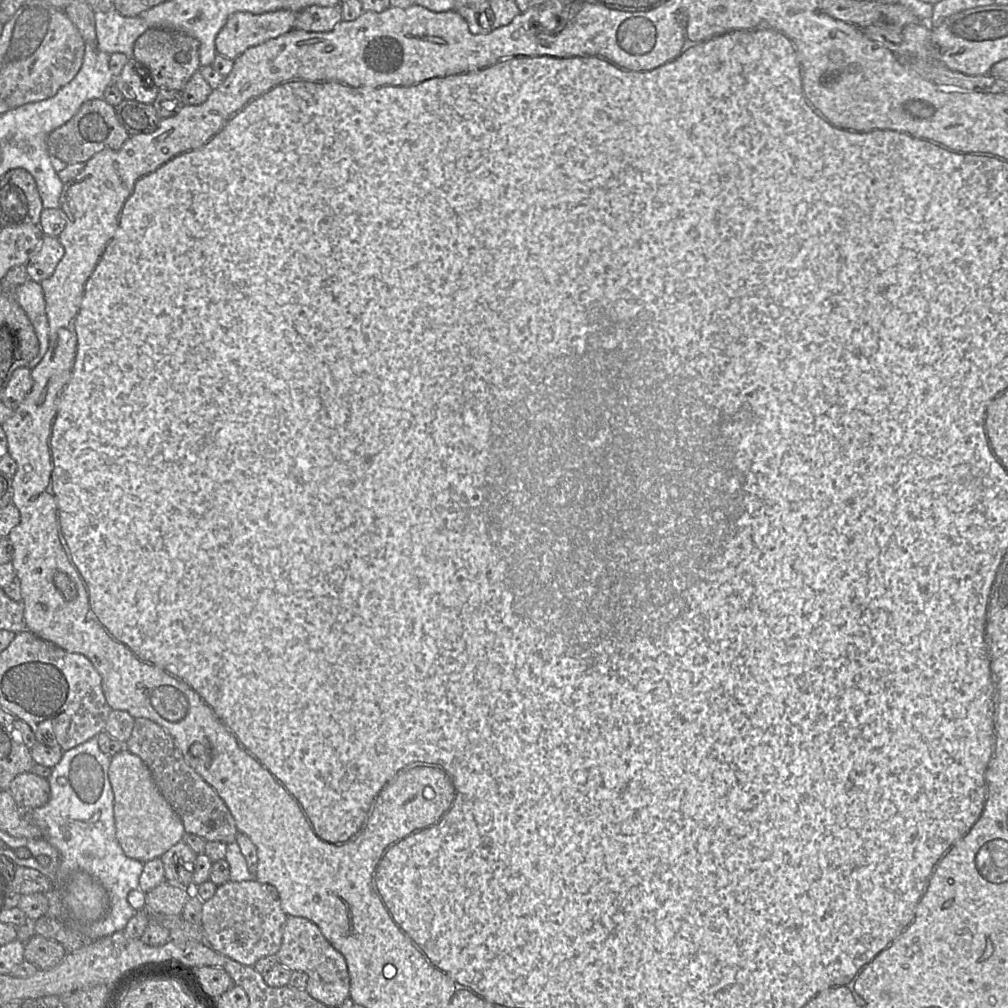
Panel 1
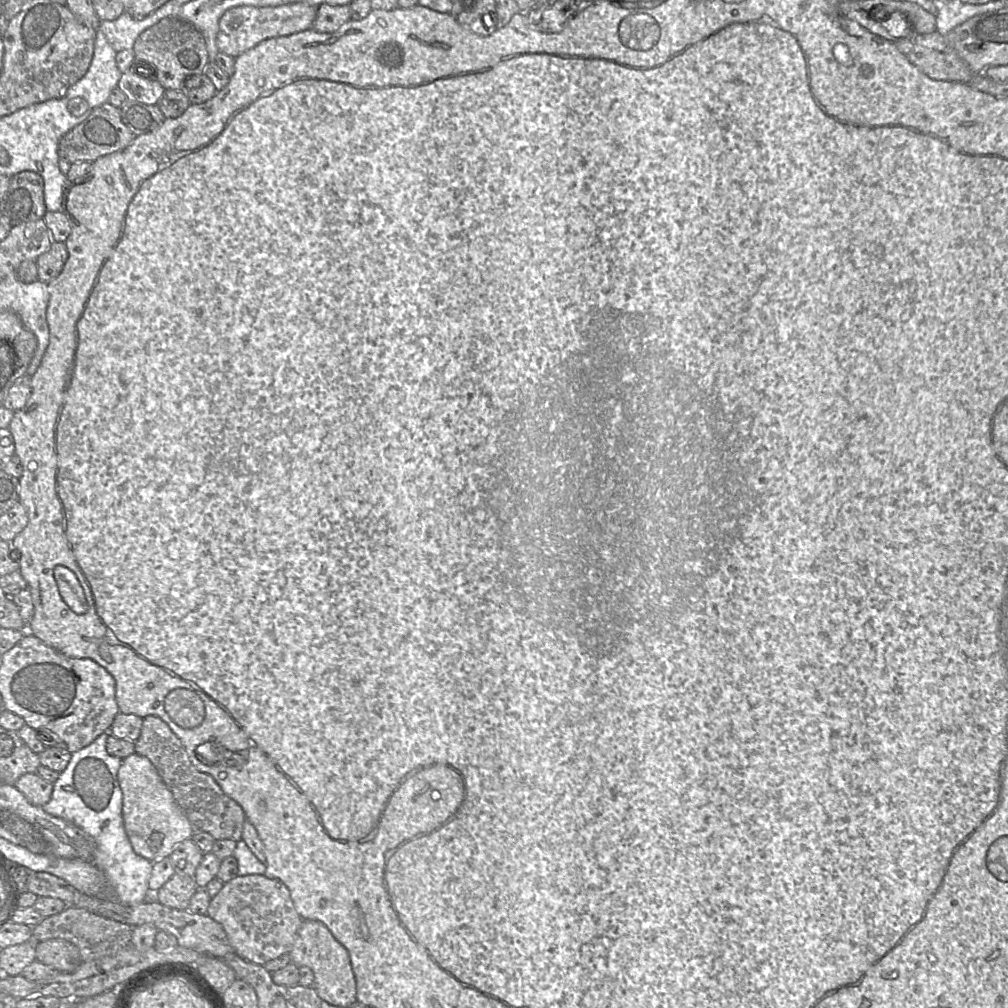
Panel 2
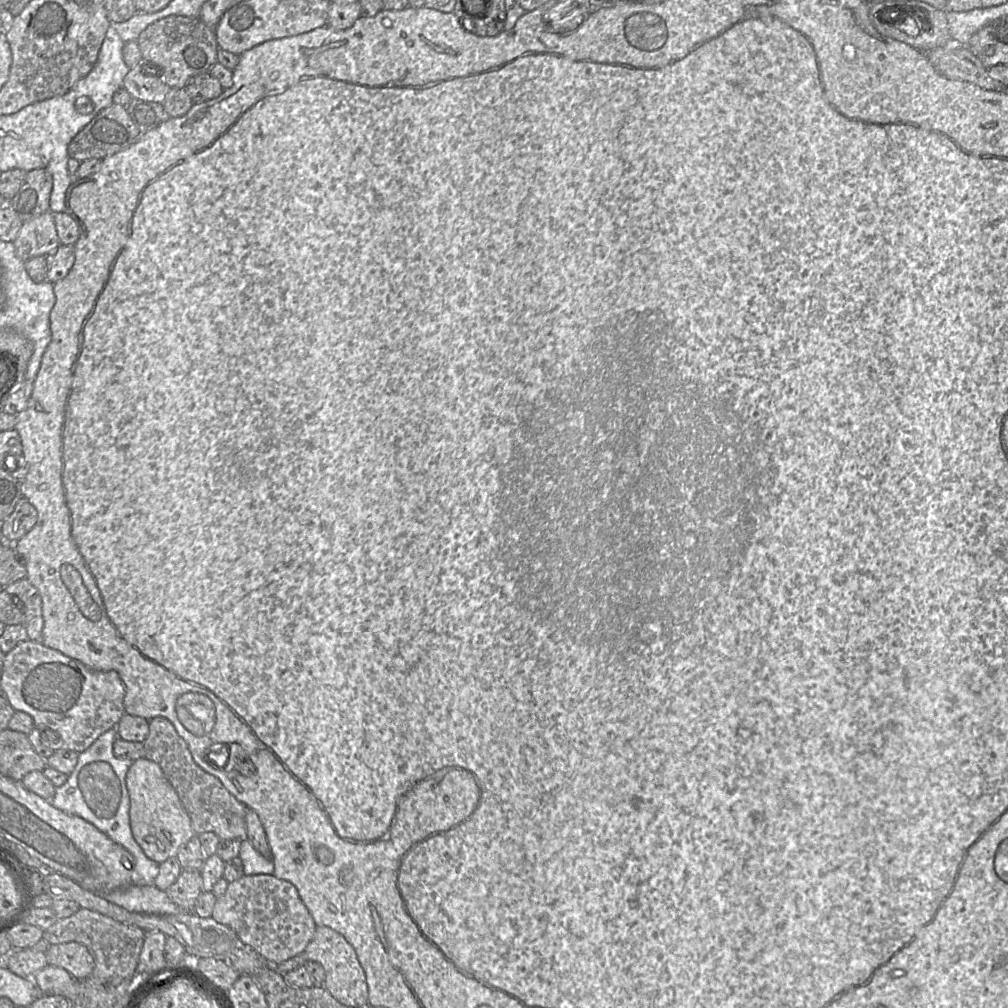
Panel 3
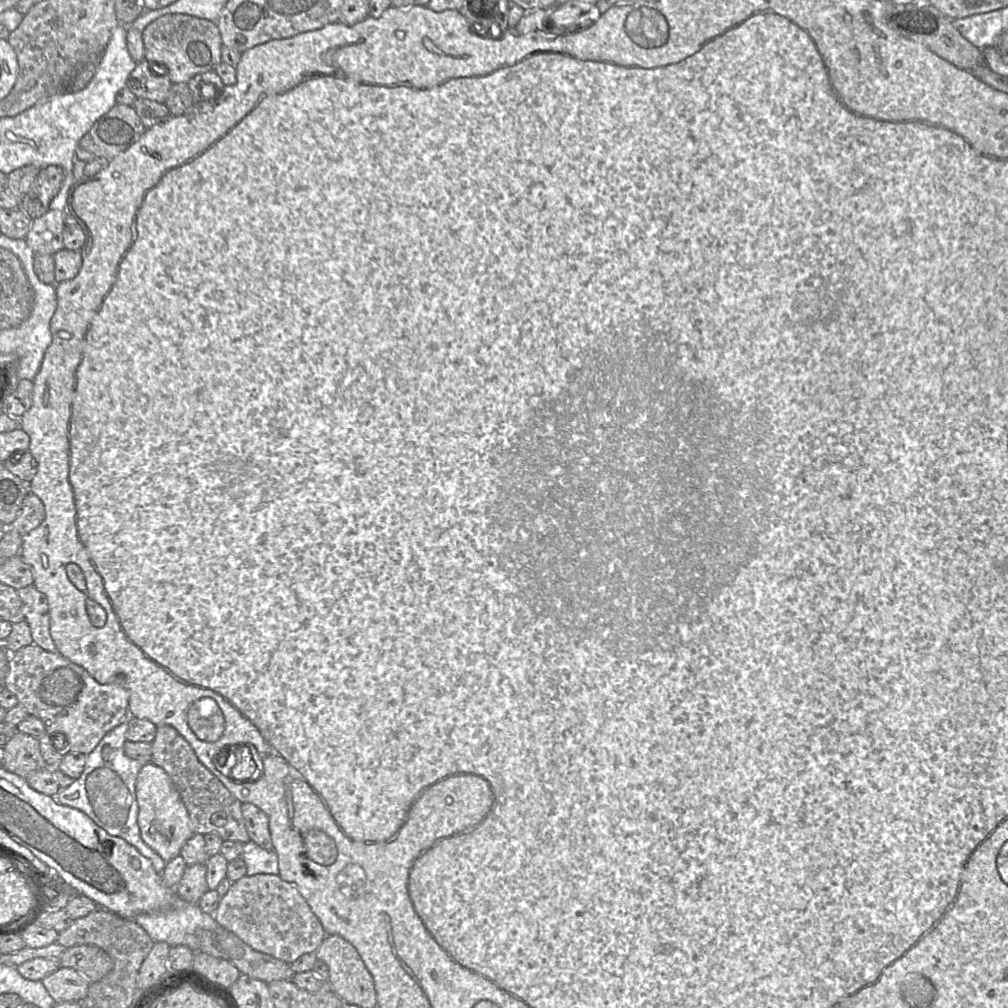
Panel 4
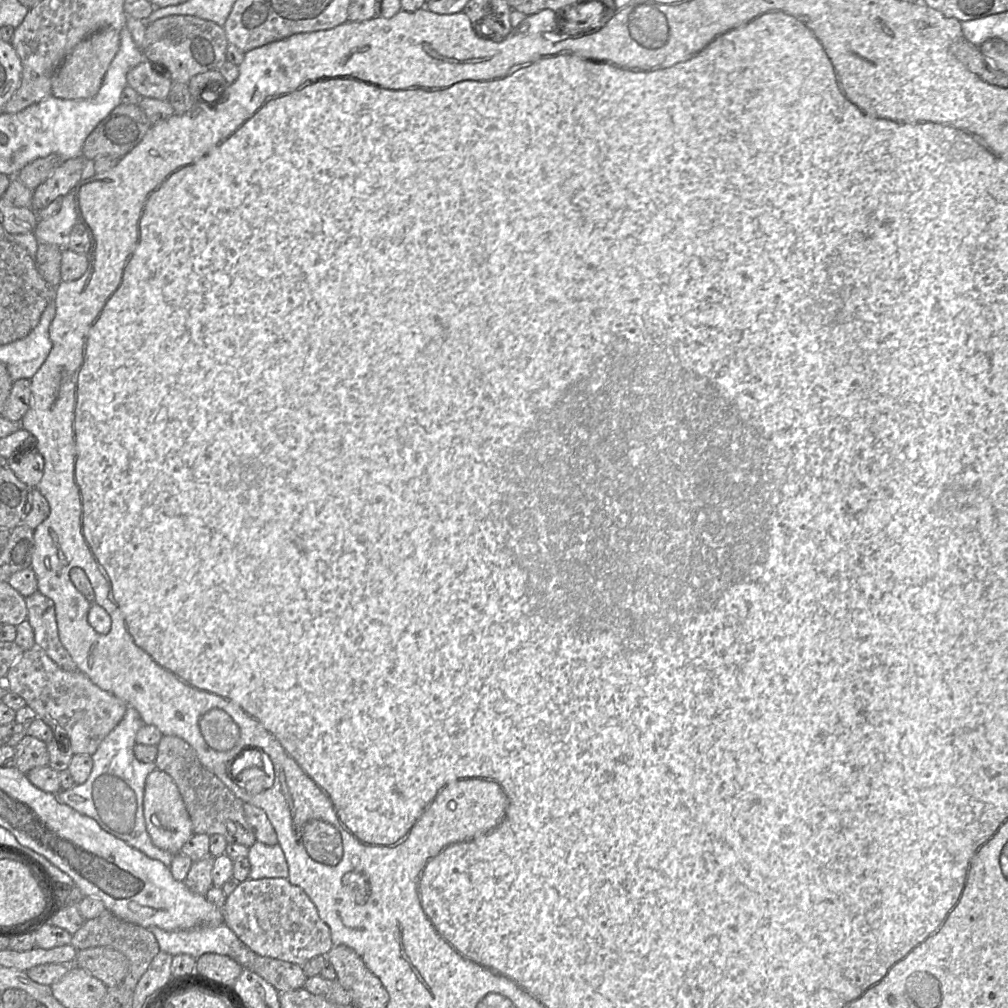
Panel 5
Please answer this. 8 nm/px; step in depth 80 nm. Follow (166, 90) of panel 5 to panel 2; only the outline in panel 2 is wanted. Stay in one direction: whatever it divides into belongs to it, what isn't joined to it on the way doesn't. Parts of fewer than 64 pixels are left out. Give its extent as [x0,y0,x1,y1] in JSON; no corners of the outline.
[118,60,165,104]

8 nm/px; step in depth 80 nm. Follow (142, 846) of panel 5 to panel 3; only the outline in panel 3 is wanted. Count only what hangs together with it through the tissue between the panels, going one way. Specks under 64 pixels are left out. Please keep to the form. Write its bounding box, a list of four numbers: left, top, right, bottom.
[50,727,159,885]

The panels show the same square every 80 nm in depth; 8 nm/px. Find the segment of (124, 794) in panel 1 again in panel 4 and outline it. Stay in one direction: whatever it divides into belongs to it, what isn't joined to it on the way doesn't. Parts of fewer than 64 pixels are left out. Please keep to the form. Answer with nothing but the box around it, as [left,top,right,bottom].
[136,762,194,862]

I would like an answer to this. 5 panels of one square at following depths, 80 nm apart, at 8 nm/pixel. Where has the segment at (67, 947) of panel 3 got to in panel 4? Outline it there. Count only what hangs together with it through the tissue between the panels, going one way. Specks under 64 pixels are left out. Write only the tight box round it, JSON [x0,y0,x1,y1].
[59,945,114,982]

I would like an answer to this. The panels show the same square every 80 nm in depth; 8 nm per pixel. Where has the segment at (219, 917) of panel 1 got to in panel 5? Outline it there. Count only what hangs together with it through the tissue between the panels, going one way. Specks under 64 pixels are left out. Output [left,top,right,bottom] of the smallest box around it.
[222,878,333,965]

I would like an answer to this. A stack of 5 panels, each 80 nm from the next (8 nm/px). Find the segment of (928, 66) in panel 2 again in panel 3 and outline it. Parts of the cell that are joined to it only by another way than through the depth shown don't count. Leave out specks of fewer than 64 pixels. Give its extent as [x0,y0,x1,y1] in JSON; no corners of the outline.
[923,39,1006,91]

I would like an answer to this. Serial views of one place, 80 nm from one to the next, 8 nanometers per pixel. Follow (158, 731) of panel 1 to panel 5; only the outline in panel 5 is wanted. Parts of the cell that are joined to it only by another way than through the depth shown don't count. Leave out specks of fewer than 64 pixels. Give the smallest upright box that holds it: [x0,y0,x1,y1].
[156,735,256,848]

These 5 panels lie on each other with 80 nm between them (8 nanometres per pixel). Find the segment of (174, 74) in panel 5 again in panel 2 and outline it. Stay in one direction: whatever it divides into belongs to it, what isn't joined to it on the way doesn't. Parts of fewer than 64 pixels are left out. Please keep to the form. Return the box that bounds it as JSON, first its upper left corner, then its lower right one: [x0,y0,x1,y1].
[133,16,210,90]

